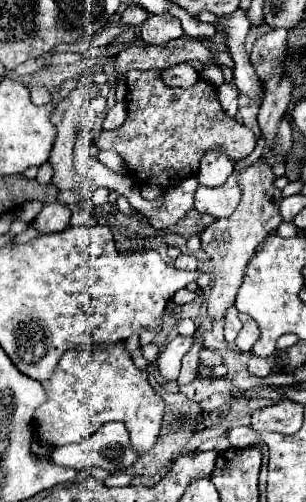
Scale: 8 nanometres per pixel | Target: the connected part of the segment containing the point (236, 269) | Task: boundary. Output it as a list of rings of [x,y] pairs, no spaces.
[[[261,159],[255,165],[241,171],[239,185],[241,185],[243,197],[241,197],[241,203],[235,209],[235,213],[225,219],[217,219],[201,233],[201,247],[207,253],[207,257],[211,259],[211,267],[215,273],[213,289],[209,291],[209,299],[207,299],[207,313],[209,313],[209,319],[213,319],[213,321],[219,317],[225,317],[229,305],[233,305],[239,285],[243,283],[245,269],[247,269],[249,259],[251,259],[253,251],[257,249],[257,245],[271,231],[275,231],[279,227],[279,223],[283,221],[283,217],[279,213],[279,201],[283,199],[283,193],[273,185],[273,173],[271,173],[271,169],[267,169],[267,165],[263,165]]]

